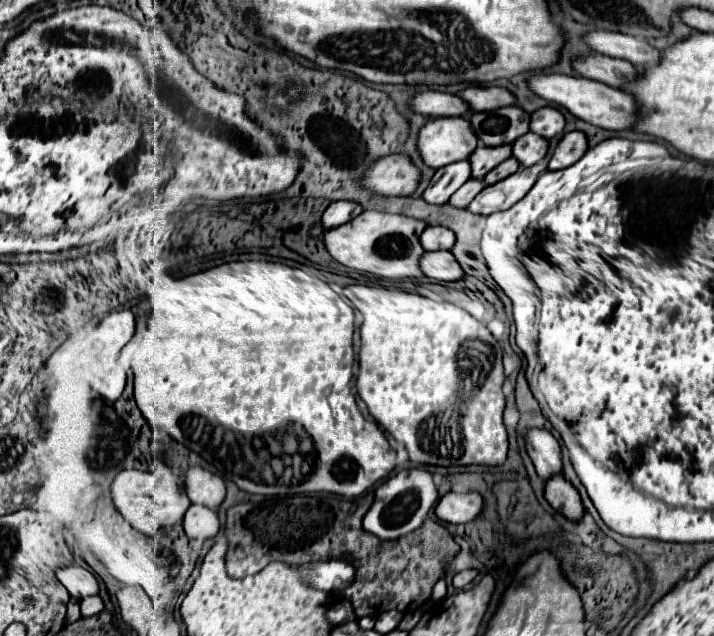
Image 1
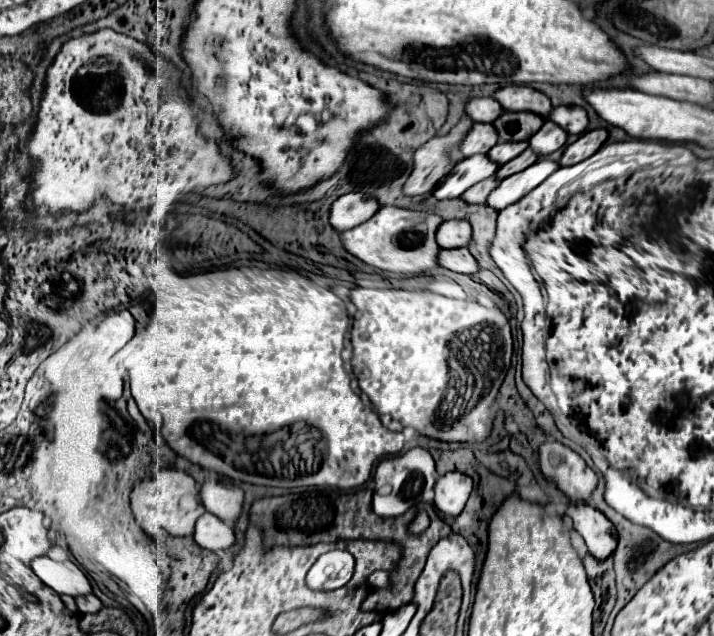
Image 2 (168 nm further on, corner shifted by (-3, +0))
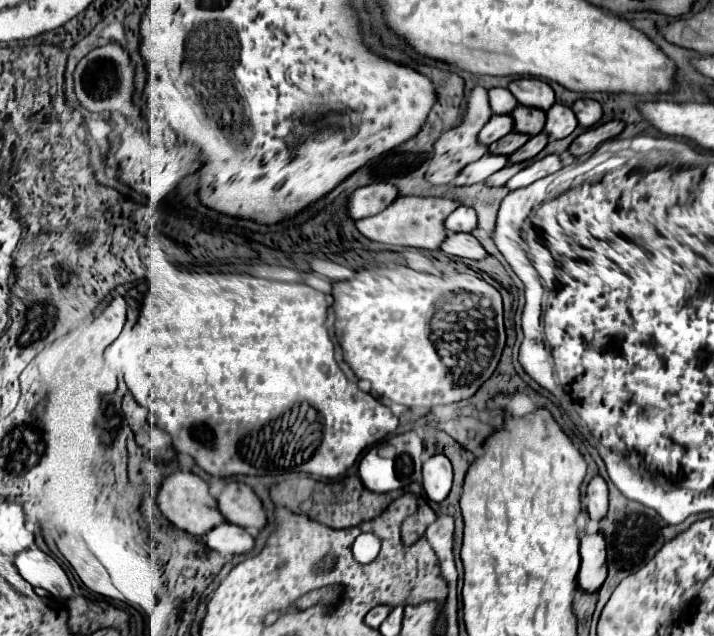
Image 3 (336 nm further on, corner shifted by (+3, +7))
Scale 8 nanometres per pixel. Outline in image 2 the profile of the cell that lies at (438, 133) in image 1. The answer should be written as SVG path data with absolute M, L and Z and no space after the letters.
M476 123L472 131L466 135L466 139L460 145L460 153L464 157L472 157L476 153L488 153L498 143L498 135L492 125Z

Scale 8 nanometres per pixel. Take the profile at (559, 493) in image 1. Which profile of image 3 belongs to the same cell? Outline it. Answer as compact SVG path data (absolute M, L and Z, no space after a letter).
M584 532L580 536L580 556L582 568L578 574L578 584L586 592L600 590L606 578L606 540L604 534L598 532Z

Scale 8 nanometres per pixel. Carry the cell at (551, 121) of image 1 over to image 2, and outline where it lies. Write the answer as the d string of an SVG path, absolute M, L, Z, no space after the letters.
M568 105L568 107L554 107L554 111L546 117L560 127L564 127L568 133L584 133L588 127L588 113L584 107L578 105Z

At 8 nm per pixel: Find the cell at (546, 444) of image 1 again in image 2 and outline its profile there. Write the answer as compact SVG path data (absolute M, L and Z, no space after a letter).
M548 441L540 447L540 467L574 503L588 503L598 485L598 475L584 459L562 443Z

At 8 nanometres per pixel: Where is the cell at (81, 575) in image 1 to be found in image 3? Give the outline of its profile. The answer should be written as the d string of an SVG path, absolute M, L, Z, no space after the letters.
M32 546L16 556L18 572L24 580L28 580L32 586L40 586L52 596L70 598L72 596L72 584L62 570L62 566L48 554L44 554L40 548Z

